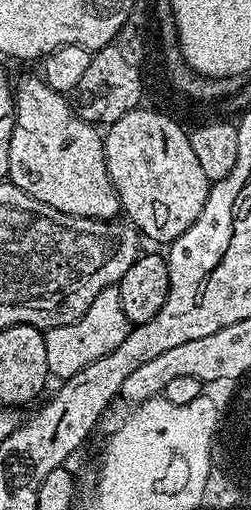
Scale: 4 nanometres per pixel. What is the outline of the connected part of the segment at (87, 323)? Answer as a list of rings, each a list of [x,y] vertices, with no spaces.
[[[117,287],[100,290],[96,302],[88,306],[88,310],[79,320],[68,326],[45,329],[44,350],[48,354],[48,370],[51,377],[65,378],[71,376],[73,372],[80,371],[84,366],[96,362],[96,358],[108,354],[117,344],[124,342],[126,333],[131,327],[130,319],[120,306]]]

